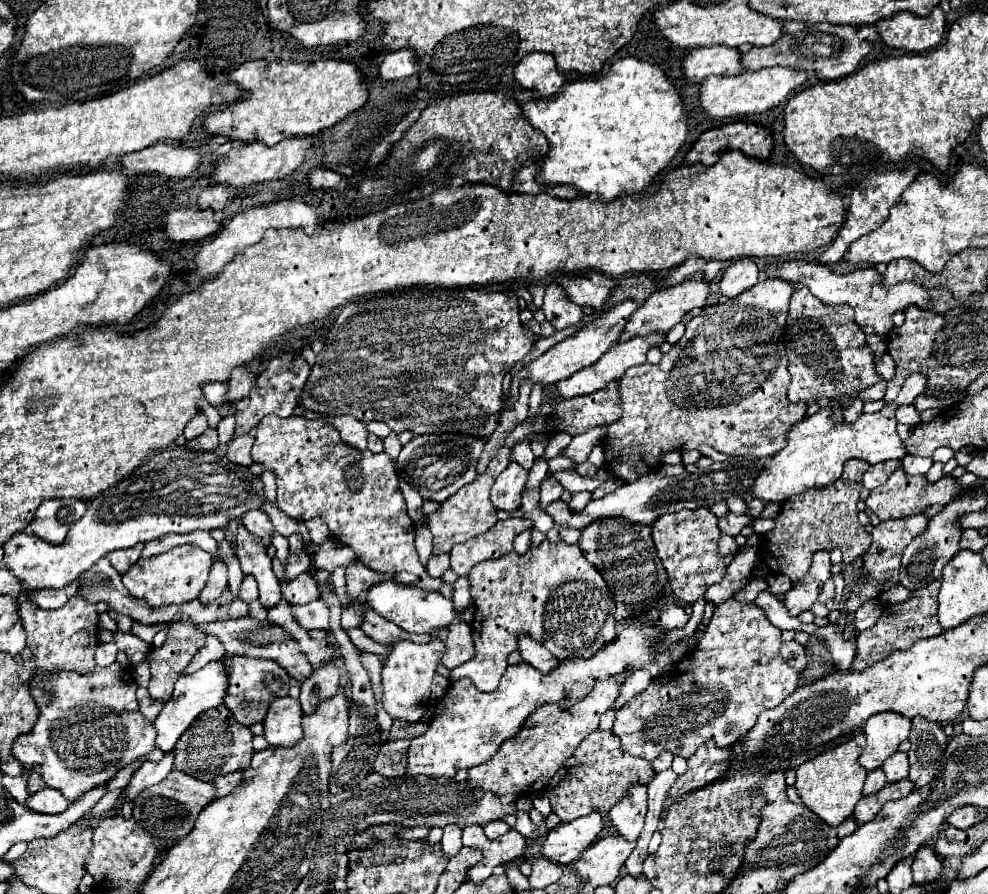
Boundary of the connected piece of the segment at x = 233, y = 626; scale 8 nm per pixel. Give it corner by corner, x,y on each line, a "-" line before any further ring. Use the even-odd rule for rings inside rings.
240,618
240,620
226,620
226,622
205,622
197,624
197,629
205,634
214,634
222,640
226,654
240,654
240,656
252,656
252,658
270,658
276,660
286,672
302,684
306,678
312,676
312,666
306,660
306,656
298,650
298,644
276,624
264,620
252,620
252,618

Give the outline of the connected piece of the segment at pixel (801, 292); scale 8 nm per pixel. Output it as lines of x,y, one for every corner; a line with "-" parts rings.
804,286
796,288
790,298
784,344
788,372
792,376
788,388
790,402
814,402
818,398
836,400
840,394
854,398
860,390
882,380
876,372
874,354
866,344
866,334
854,320
844,322
844,306
832,308
824,304

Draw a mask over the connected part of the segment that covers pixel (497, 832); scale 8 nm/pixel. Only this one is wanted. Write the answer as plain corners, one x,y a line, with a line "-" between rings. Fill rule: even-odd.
494,820
494,822
488,822
488,824
484,826
484,834
486,834
490,840
506,834
508,830
512,830
512,828
510,828
504,820

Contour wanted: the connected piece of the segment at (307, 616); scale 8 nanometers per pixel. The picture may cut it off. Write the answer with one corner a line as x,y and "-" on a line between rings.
322,598
306,606
300,606
300,610
296,610
294,614
304,630
314,630
314,628
328,630
330,628
330,610

